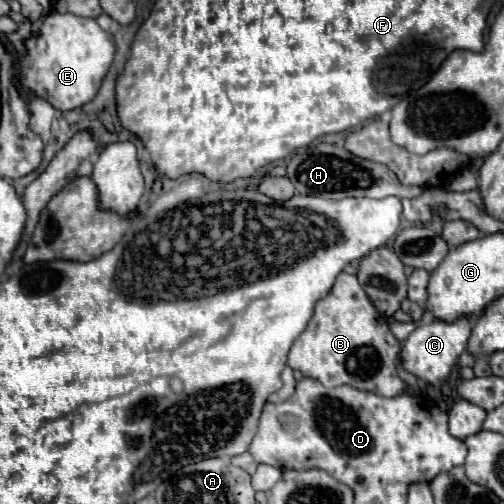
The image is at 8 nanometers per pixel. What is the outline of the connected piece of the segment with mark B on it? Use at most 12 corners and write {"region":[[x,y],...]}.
{"region":[[340,274],[288,366],[326,388],[406,388],[400,342],[356,276]]}

